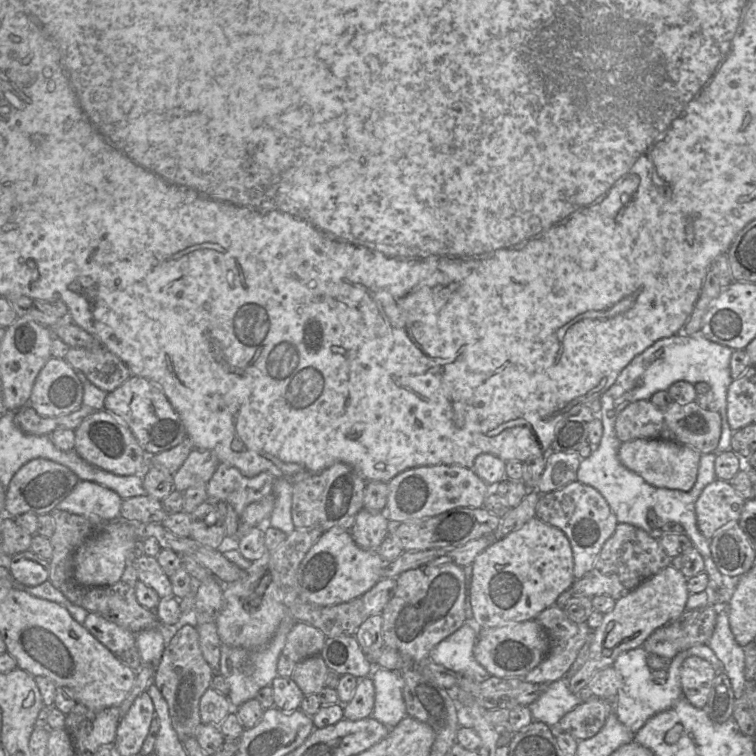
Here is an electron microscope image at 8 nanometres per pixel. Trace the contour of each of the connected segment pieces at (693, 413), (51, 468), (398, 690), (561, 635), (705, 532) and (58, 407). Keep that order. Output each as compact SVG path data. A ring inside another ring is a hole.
M639 400L620 412L615 422L615 431L622 443L635 439L662 439L689 446L701 454L708 454L717 449L722 422L717 411L703 409L696 401L673 401L667 406L656 406L650 400Z
M44 458L33 459L12 477L5 495L5 515L15 518L27 512L36 515L49 514L72 492L79 480L78 476L64 465Z
M377 665L371 677L375 688L375 702L371 717L386 727L393 728L407 716L402 694L404 680L398 671Z
M555 604L541 611L535 618L548 634L550 648L543 661L528 672L523 679L530 683L547 685L562 679L574 663L580 649L590 640L591 629L587 623L575 623L571 621L564 610Z
M716 478L703 489L695 503L701 534L710 540L730 522L738 522L745 501L729 481Z
M51 357L35 379L29 406L41 416L56 417L78 410L83 405L82 400L83 386L75 369L64 359Z

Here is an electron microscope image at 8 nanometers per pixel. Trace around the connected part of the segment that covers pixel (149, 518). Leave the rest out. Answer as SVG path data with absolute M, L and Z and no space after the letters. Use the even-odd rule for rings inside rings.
M148 494L122 500L120 517L123 520L162 523L167 515L162 502Z

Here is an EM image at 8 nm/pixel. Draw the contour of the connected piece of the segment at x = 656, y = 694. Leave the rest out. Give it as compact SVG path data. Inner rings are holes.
M707 644L693 646L679 652L667 668L667 680L664 684L656 684L652 680L651 669L646 664L648 653L644 648L638 647L621 653L614 661L612 667L619 678L619 690L614 703L614 712L618 720L634 734L654 715L671 708L681 698L680 669L683 661L690 656L697 656L708 661L716 672L723 670L723 664Z

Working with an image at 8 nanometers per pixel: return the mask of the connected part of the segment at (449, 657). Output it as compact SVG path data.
M464 623L453 634L439 642L429 658L461 676L483 681L491 675L473 655L477 635L478 628L475 625Z

